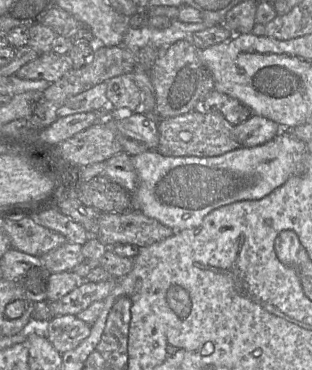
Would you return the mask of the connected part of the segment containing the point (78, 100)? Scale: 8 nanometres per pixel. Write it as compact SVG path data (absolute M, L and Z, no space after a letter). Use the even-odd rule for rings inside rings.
M107 83L95 85L91 89L68 98L65 103L57 110L58 117L65 117L76 113L85 113L101 110L108 107L106 95Z

